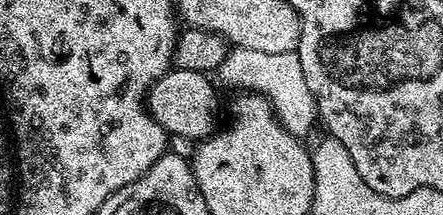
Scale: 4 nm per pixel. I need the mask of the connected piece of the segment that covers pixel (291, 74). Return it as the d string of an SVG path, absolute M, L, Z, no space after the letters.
M232 46L217 72L217 77L225 84L237 87L236 90L260 94L268 99L277 119L297 138L306 138L305 135L309 134L314 123L316 125L318 122L317 102L308 88L303 67L294 51L266 53L257 49Z

